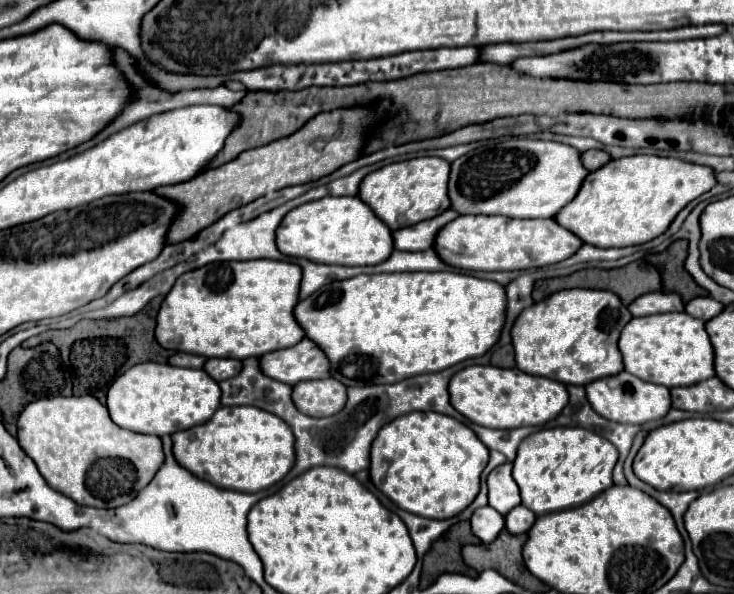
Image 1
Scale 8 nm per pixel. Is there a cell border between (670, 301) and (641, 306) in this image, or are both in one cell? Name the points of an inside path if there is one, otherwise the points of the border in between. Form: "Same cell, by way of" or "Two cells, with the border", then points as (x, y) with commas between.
Same cell, by way of (656, 298)

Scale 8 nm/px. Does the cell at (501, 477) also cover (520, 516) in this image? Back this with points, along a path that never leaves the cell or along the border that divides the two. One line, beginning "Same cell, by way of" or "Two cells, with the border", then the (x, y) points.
Two cells, with the border (504, 516), (507, 515), (507, 513), (509, 513), (511, 509), (514, 509), (515, 507), (517, 507), (517, 505), (522, 504)

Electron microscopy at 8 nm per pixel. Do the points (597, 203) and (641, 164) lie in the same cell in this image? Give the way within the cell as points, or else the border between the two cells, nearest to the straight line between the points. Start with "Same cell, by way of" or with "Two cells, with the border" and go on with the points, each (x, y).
Same cell, by way of (605, 196), (636, 193)

